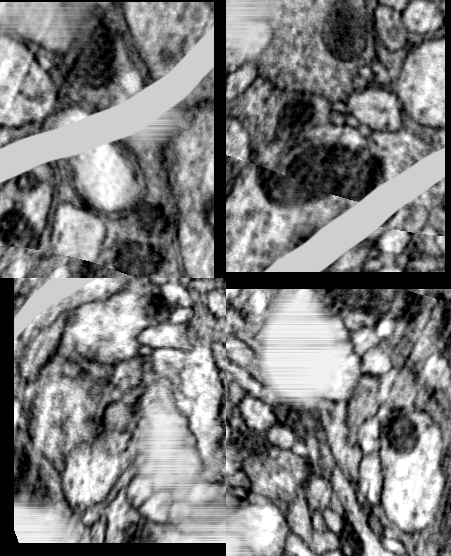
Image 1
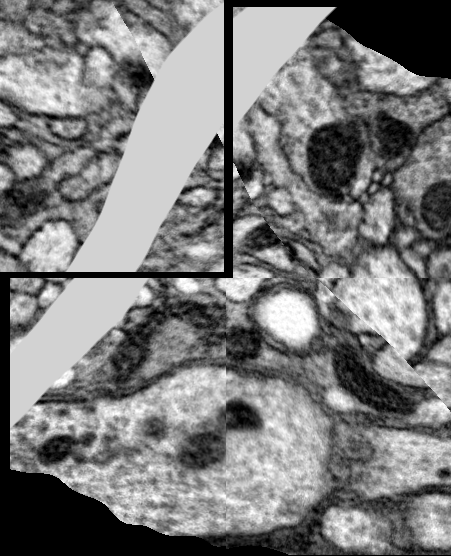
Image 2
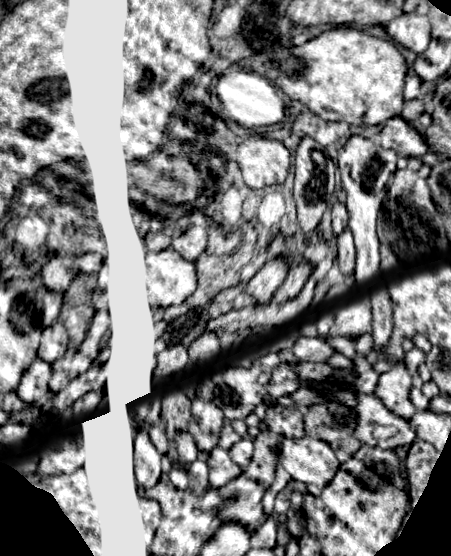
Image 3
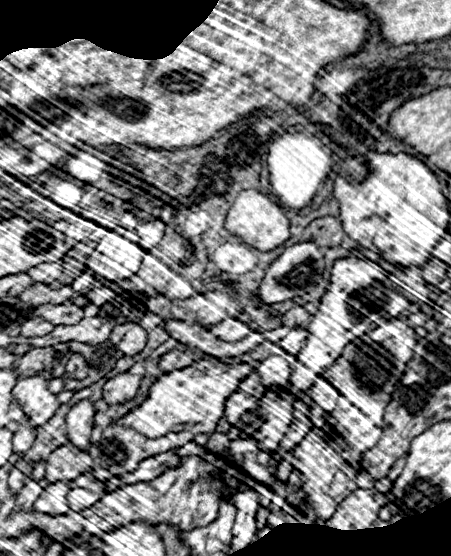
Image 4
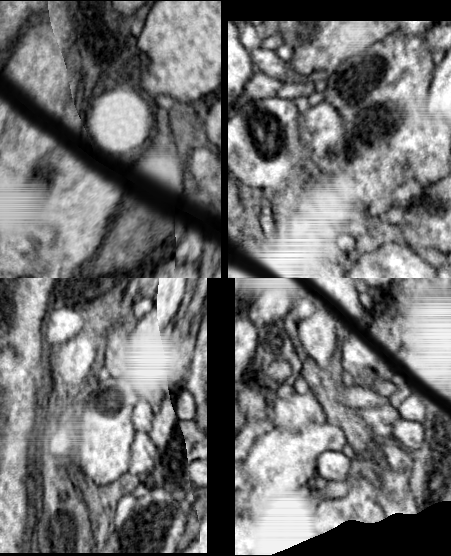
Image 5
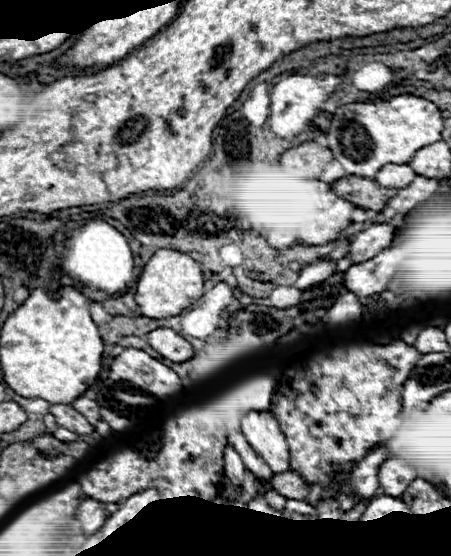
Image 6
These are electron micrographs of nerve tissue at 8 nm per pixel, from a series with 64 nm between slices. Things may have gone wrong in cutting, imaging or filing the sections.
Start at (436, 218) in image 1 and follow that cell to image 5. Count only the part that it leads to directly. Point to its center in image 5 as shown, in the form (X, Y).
(269, 223)

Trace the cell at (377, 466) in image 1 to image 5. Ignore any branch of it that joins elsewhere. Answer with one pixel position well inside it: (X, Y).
(144, 453)

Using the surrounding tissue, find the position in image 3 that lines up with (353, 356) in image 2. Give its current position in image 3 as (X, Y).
(272, 38)

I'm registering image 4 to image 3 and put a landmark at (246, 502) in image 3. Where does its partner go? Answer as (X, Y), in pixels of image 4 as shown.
(47, 539)

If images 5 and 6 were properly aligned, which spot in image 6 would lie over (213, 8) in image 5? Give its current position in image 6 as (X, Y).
(25, 382)

